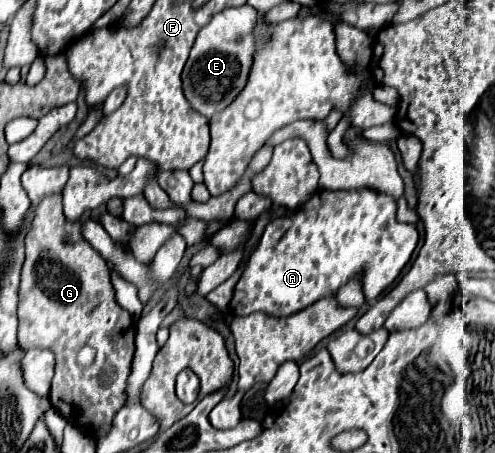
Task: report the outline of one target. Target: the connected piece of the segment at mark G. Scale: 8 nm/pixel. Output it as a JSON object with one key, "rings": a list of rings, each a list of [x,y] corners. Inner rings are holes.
{"rings":[[[51,195],[43,199],[43,203],[35,211],[33,225],[25,239],[25,263],[21,271],[21,287],[19,287],[19,347],[23,351],[29,351],[33,347],[49,349],[55,355],[55,375],[51,381],[49,401],[51,405],[69,421],[85,431],[89,431],[93,437],[103,437],[109,431],[109,425],[113,423],[113,417],[117,415],[117,409],[125,403],[125,385],[129,375],[129,365],[135,353],[135,337],[133,337],[133,325],[131,315],[119,307],[115,301],[115,289],[109,279],[109,271],[105,269],[105,259],[91,247],[91,243],[83,237],[81,227],[85,221],[89,221],[91,213],[85,213],[85,217],[79,217],[77,221],[67,221],[63,213],[63,197]],[[91,345],[97,351],[97,357],[93,361],[93,369],[83,371],[77,365],[77,353],[81,347]]]}

